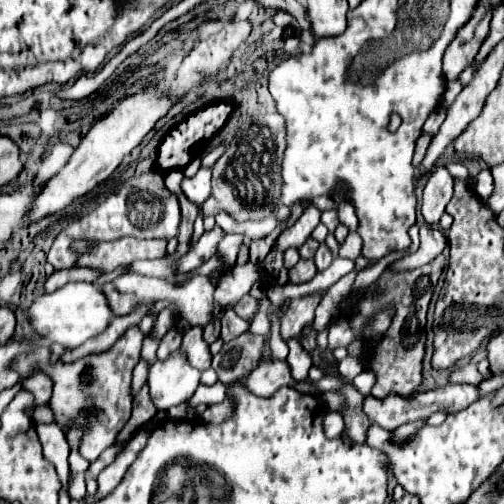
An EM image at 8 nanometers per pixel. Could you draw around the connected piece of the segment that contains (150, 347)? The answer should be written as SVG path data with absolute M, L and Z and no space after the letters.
M145 339L143 341L143 351L141 351L141 359L143 361L147 361L149 365L153 365L155 361L157 361L157 347L159 347L159 343L155 341L155 339Z

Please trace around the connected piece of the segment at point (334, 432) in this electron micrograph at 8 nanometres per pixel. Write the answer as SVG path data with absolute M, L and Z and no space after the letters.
M329 411L329 413L325 415L323 427L325 427L325 435L329 435L329 437L337 437L337 435L341 435L341 433L343 433L345 423L343 423L343 419L341 419L341 415L339 415L339 413Z

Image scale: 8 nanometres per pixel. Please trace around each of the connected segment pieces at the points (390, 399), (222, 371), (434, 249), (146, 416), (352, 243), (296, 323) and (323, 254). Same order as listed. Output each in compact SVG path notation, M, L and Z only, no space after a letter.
M447 383L445 387L437 387L437 389L429 389L429 391L417 391L413 395L409 395L407 399L397 395L397 393L389 393L383 399L377 399L373 395L367 395L363 401L363 411L369 417L369 421L379 423L381 427L385 427L387 431L393 431L393 427L399 427L401 423L409 423L411 419L425 419L435 411L445 409L447 413L451 411L461 411L465 407L469 407L471 403L479 401L479 387L477 385L469 385L469 383Z
M249 331L225 343L223 349L213 357L213 369L217 371L219 381L229 385L237 377L255 369L257 361L261 359L261 349L263 349L263 337L253 335Z
M423 223L419 233L421 233L421 247L419 247L419 251L417 253L411 253L411 255L407 255L403 259L399 259L397 263L393 263L389 267L389 271L403 273L403 271L409 271L409 269L427 265L427 263L431 263L445 249L447 239L445 239L443 231L437 229L437 225Z
M143 385L143 389L133 397L133 413L131 413L131 419L119 431L117 443L129 441L137 433L137 429L141 429L143 425L147 425L149 419L155 417L155 413L157 413L157 409L153 407L153 401L149 399L149 389L147 389L147 385Z
M349 233L347 239L341 243L341 251L339 251L341 257L347 257L347 259L357 259L361 255L361 239L357 233Z
M309 295L303 299L291 299L287 311L281 315L281 337L283 341L297 339L303 331L303 327L313 323L315 307L319 305L319 295Z
M321 243L321 247L319 247L317 253L315 253L315 265L317 265L317 269L319 269L319 271L327 269L327 267L331 265L331 261L333 261L333 257L331 257L329 247L327 247L325 243Z

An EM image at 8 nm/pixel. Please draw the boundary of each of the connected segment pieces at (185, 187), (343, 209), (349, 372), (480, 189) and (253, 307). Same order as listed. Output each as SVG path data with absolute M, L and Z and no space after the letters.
M199 169L195 177L191 179L183 179L181 181L181 191L185 193L187 199L191 199L199 211L202 212L203 201L207 199L207 195L211 193L211 169Z
M343 201L338 206L337 213L339 215L340 222L347 226L351 232L355 232L358 227L359 220L356 216L354 207L349 202Z
M345 357L343 361L339 361L339 373L341 373L341 377L345 381L353 381L361 371L363 371L363 367L361 367L361 361L359 359Z
M483 169L475 179L477 179L475 193L477 193L483 201L487 201L487 199L491 197L491 193L493 193L493 177L491 177L491 171L489 171L489 169Z
M245 295L235 307L233 307L233 311L239 315L239 317L243 317L245 321L253 321L253 315L255 315L255 311L257 311L257 305L259 305L259 301L257 299L253 299L251 295Z

